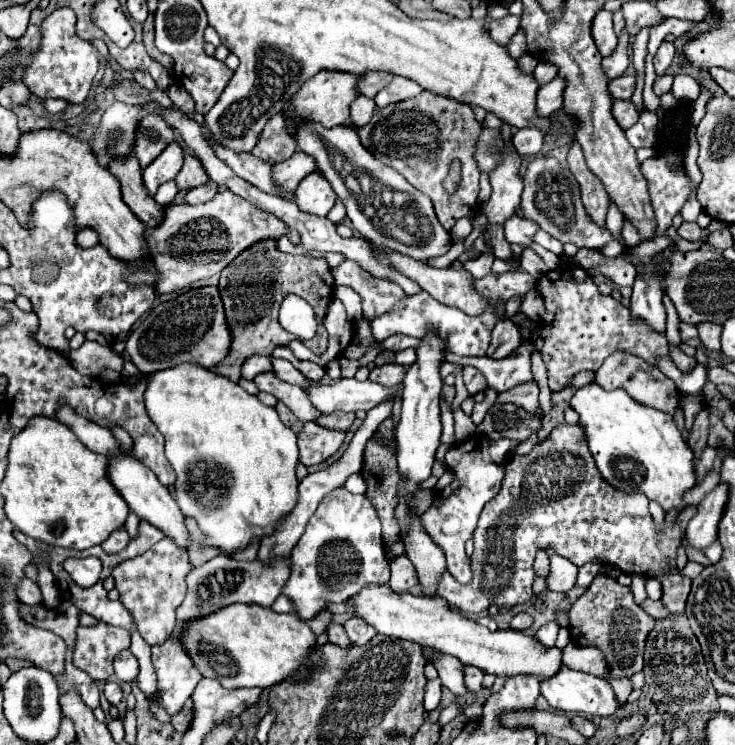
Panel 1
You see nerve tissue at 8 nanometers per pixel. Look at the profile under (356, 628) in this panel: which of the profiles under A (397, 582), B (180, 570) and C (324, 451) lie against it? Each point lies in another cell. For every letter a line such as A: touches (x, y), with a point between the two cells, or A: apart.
A: apart
B: apart
C: apart

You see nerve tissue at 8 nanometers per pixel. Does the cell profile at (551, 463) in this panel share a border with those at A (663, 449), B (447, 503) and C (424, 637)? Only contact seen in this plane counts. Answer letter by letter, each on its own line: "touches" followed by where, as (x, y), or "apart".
A: touches (601, 473)
B: touches (491, 498)
C: touches (446, 602)

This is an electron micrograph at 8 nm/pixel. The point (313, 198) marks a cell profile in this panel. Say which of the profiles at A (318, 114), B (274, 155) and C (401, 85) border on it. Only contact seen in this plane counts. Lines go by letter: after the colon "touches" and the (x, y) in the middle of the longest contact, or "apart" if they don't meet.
A: apart
B: apart
C: apart

